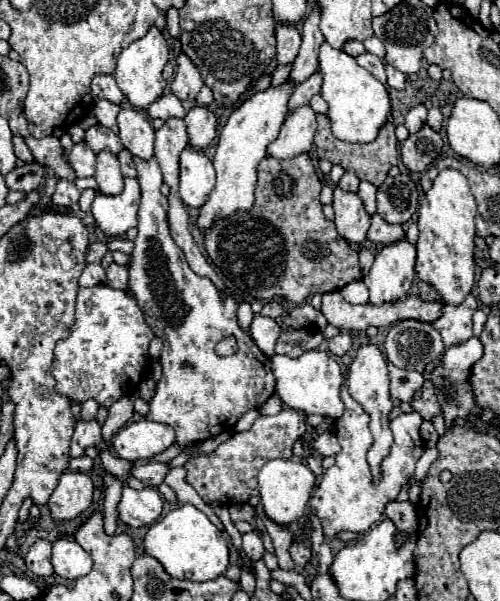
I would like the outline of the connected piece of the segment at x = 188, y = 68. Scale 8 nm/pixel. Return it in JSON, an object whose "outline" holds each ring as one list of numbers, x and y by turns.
{"outline":[[180,54,178,56,178,66,176,66,176,76,170,84,172,94,178,96,180,100,194,102,194,98,200,92,202,86,204,86,204,82,202,82,202,76,200,76,198,68,190,62,190,58,186,54]]}

